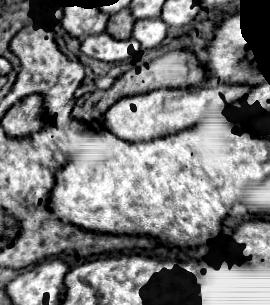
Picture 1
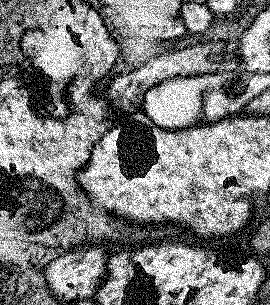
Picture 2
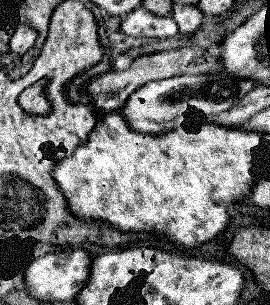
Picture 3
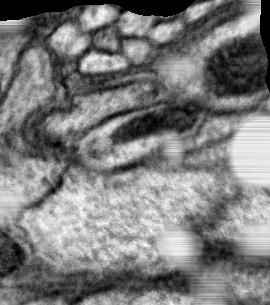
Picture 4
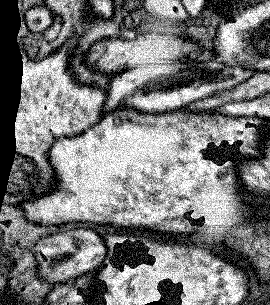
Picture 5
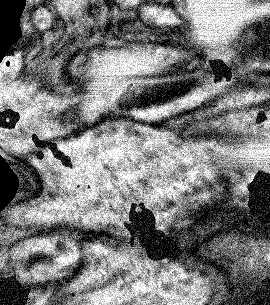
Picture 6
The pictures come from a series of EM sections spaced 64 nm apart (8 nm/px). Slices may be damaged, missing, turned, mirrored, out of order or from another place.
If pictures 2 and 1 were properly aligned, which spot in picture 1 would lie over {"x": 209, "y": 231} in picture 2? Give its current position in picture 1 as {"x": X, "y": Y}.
{"x": 172, "y": 250}

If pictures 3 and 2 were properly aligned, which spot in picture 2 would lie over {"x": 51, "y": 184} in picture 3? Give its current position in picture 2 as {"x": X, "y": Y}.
{"x": 62, "y": 187}

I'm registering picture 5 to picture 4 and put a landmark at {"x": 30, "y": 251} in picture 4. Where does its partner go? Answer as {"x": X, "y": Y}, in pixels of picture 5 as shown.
{"x": 68, "y": 180}

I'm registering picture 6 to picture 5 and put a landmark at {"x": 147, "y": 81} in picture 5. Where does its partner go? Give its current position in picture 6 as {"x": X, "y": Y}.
{"x": 144, "y": 92}

